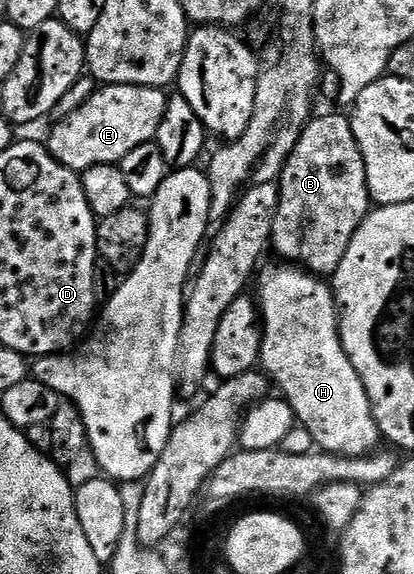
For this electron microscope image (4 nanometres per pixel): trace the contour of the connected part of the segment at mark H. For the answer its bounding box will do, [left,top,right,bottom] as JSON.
[256,265,380,458]

